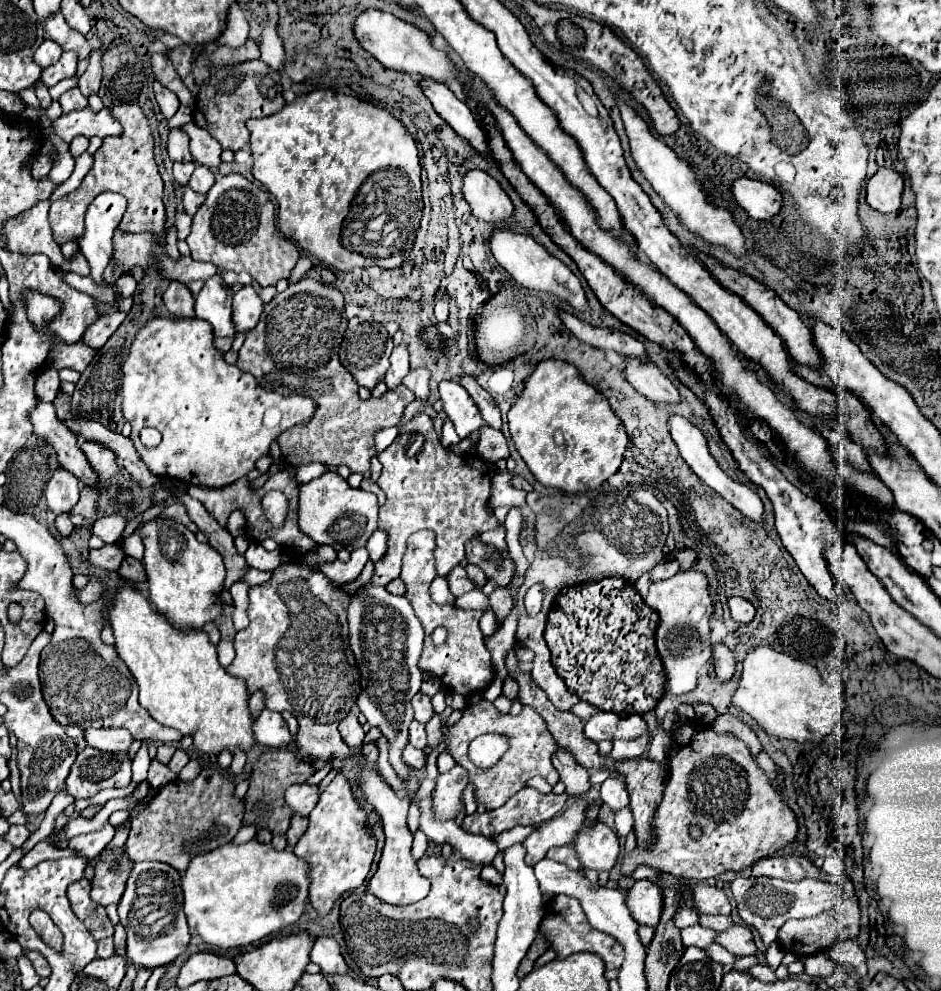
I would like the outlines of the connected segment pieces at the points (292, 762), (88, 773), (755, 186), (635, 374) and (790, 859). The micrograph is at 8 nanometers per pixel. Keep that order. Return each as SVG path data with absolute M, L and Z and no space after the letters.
M273 750L261 756L261 760L253 766L253 772L249 776L249 790L247 796L243 798L245 804L245 816L243 824L255 824L257 830L269 830L273 836L277 834L287 834L289 822L291 822L291 810L285 804L285 790L293 784L303 784L311 774L315 772L315 766L303 758L299 752L283 752L283 750Z
M87 746L67 778L67 792L73 798L91 798L103 788L125 788L131 784L131 758L125 754L107 754Z
M737 178L731 182L731 194L735 202L755 220L769 220L781 208L781 194L771 188L771 184L759 180Z
M625 358L627 364L627 380L631 386L643 396L655 396L655 404L681 404L679 390L671 384L667 376L659 372L651 362L637 362Z
M787 856L787 858L763 858L752 867L753 876L783 878L783 880L801 880L801 878L825 878L829 882L845 884L841 878L831 878L823 870L819 870L809 858L805 856Z

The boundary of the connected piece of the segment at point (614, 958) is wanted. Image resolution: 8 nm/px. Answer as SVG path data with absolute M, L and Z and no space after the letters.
M555 896L553 902L547 904L547 912L545 912L545 918L539 926L539 932L547 940L549 948L557 954L557 958L567 958L575 952L593 952L593 954L599 954L603 958L603 962L609 970L619 968L623 964L623 946L619 946L619 942L615 938L595 930L587 922L587 916L583 914L581 902L577 898Z

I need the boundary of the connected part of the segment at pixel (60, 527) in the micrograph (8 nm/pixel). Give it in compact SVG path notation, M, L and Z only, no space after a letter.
M69 514L57 516L57 518L55 518L55 528L57 528L57 532L59 532L61 536L69 536L71 530L73 530L73 524L71 524L71 520L69 520Z

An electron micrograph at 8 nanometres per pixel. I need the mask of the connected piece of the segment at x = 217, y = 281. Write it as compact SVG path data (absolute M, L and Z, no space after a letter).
M213 276L205 282L201 292L195 296L195 318L201 318L213 326L215 336L233 336L231 324L231 302L229 288L221 276Z

